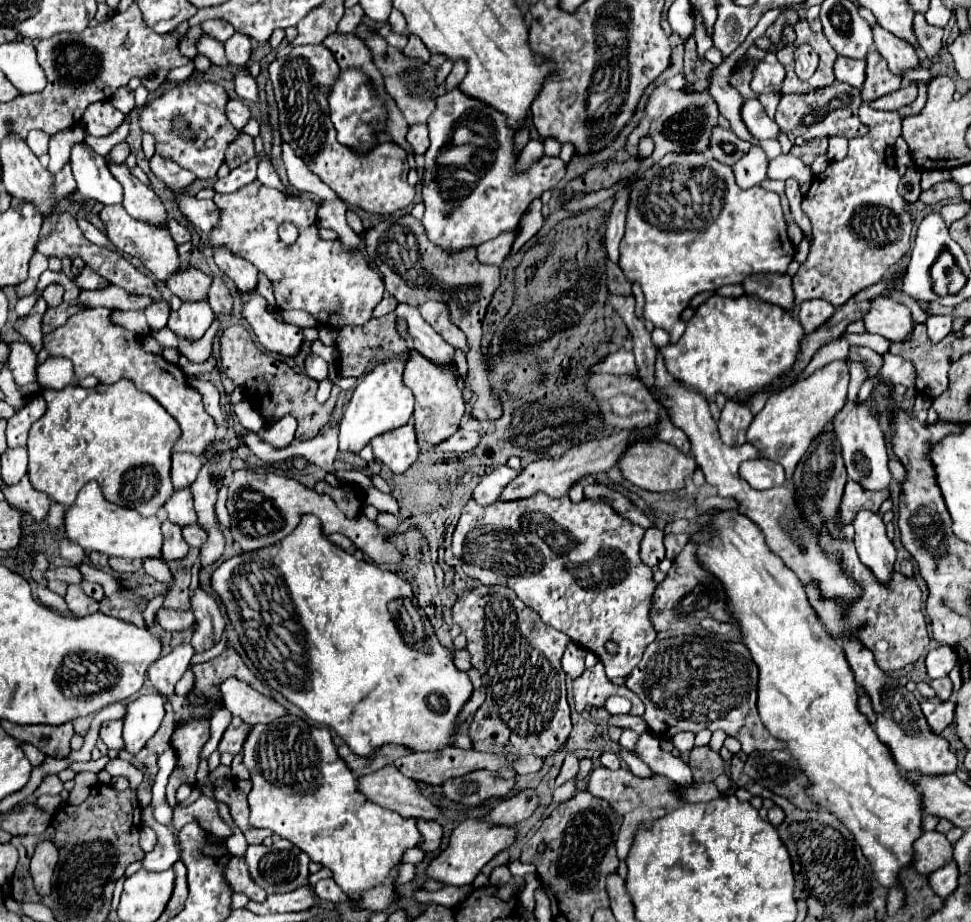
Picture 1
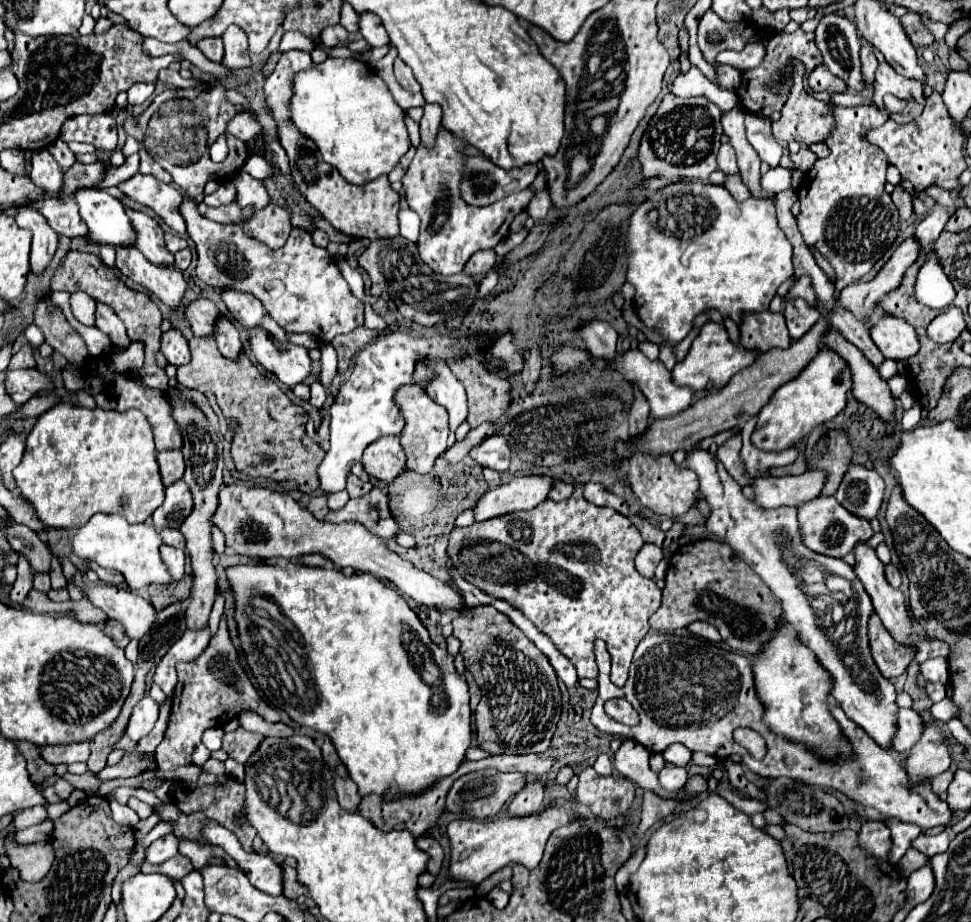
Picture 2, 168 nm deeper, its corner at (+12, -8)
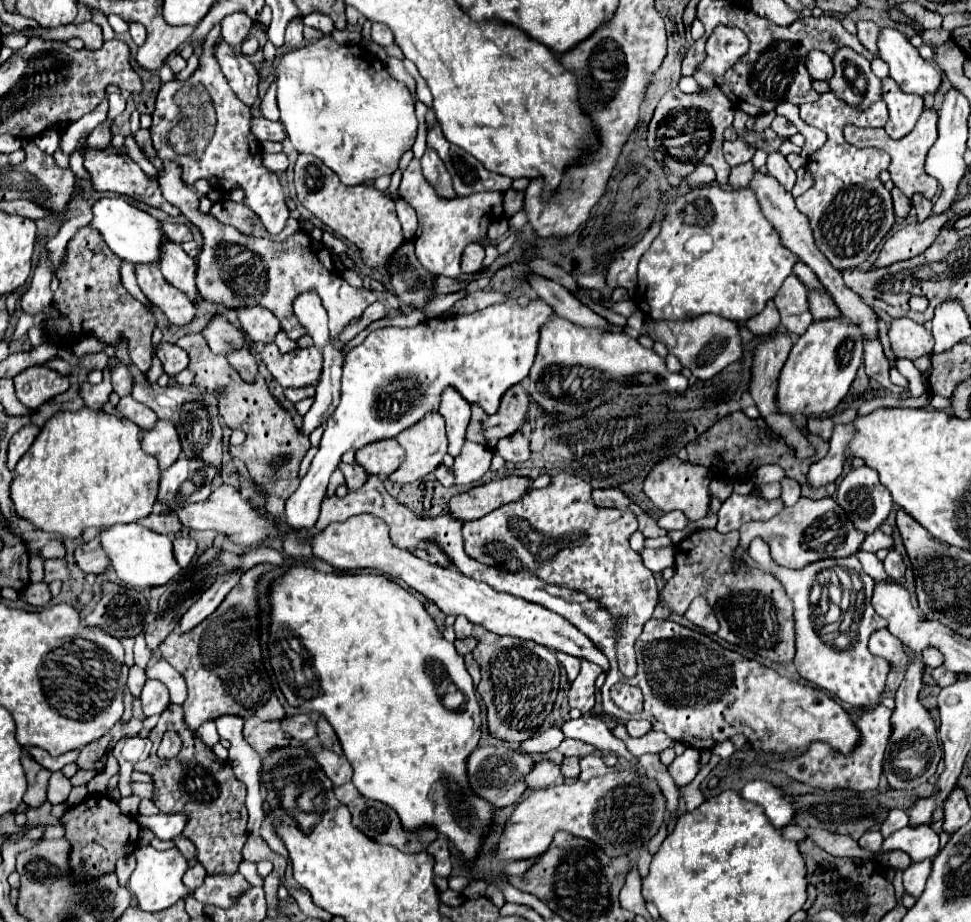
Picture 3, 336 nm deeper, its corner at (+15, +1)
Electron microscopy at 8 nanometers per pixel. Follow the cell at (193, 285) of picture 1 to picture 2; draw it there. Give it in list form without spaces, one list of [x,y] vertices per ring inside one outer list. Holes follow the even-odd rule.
[[[206,298],[192,300],[188,306],[184,306],[184,316],[194,336],[212,334],[212,322],[216,322],[216,314],[220,314],[220,310],[212,300],[206,300]]]

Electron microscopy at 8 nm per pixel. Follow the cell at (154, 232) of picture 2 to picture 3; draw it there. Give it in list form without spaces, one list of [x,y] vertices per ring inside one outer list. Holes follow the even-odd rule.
[[[165,241],[165,257],[161,259],[159,269],[173,287],[181,289],[193,301],[193,305],[197,305],[197,263],[193,257],[189,257],[177,243]]]

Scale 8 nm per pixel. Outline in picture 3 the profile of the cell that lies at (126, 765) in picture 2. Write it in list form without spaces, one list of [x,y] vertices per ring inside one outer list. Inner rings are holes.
[[[169,705],[155,729],[151,731],[149,739],[153,741],[151,755],[135,765],[135,771],[149,773],[153,781],[153,803],[159,807],[161,813],[189,813],[189,825],[185,827],[183,835],[191,839],[197,847],[197,859],[207,869],[209,875],[233,875],[237,867],[209,867],[209,839],[217,843],[217,849],[225,855],[239,855],[245,841],[247,841],[247,807],[245,807],[245,783],[241,783],[229,765],[229,761],[221,761],[215,753],[195,735],[183,721],[183,709],[179,705]],[[167,729],[179,731],[183,739],[183,749],[173,759],[159,759],[157,745]]]

